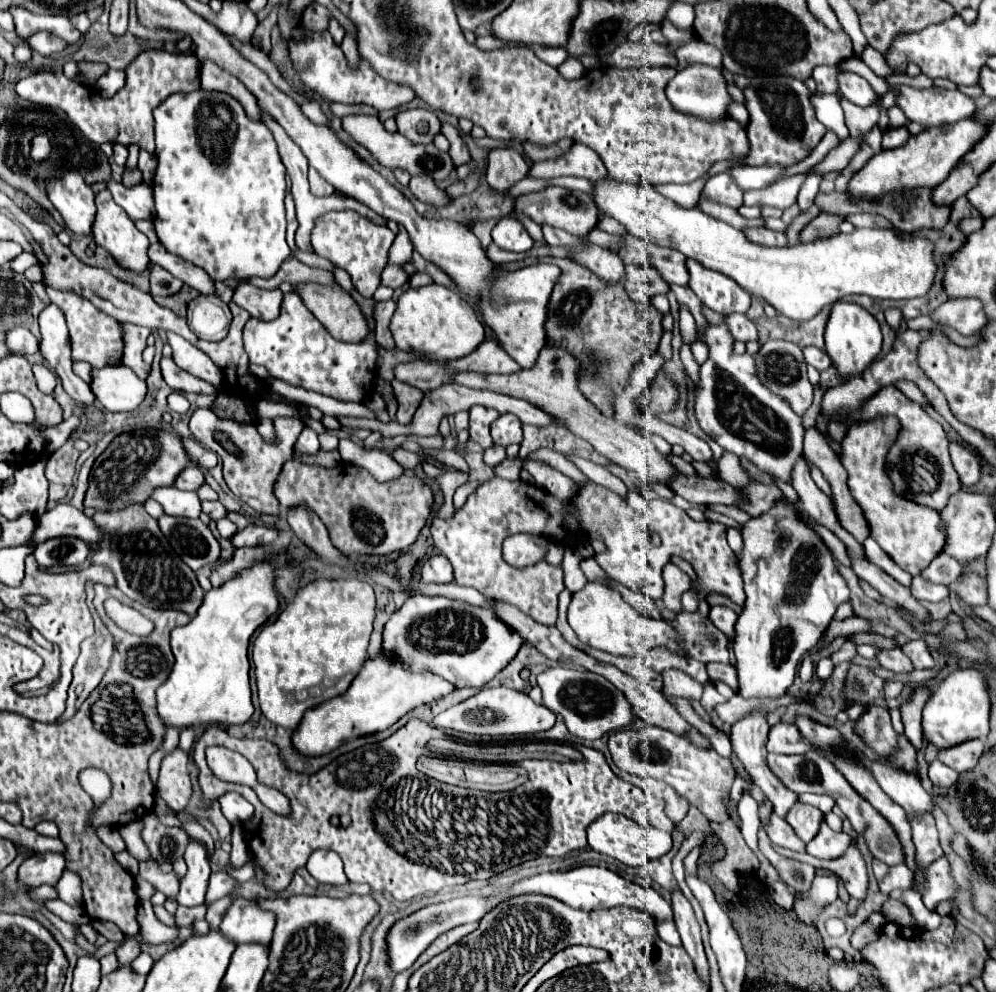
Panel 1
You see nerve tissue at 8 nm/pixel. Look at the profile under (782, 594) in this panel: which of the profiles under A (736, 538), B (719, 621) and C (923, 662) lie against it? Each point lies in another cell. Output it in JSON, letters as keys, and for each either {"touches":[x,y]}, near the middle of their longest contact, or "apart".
{"A":{"touches":[742,542]},"B":{"touches":[734,625]},"C":"apart"}

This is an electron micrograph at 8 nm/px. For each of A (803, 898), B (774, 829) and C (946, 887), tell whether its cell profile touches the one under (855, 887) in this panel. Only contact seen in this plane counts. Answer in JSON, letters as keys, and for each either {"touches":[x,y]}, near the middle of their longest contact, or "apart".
{"A":{"touches":[834,875]},"B":{"touches":[789,849]},"C":"apart"}

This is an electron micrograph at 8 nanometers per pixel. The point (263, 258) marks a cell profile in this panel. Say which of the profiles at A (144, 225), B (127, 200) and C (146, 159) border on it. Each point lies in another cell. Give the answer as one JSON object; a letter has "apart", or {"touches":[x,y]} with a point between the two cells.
{"A":{"touches":[155,230]},"B":{"touches":[153,200]},"C":{"touches":[156,168]}}

